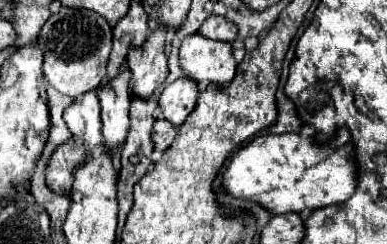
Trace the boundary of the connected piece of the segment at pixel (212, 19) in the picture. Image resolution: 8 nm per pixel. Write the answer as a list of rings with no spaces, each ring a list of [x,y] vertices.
[[[209,16],[201,28],[197,30],[201,36],[211,38],[211,40],[221,40],[221,42],[233,42],[237,38],[237,28],[229,20],[223,20],[219,16]]]

